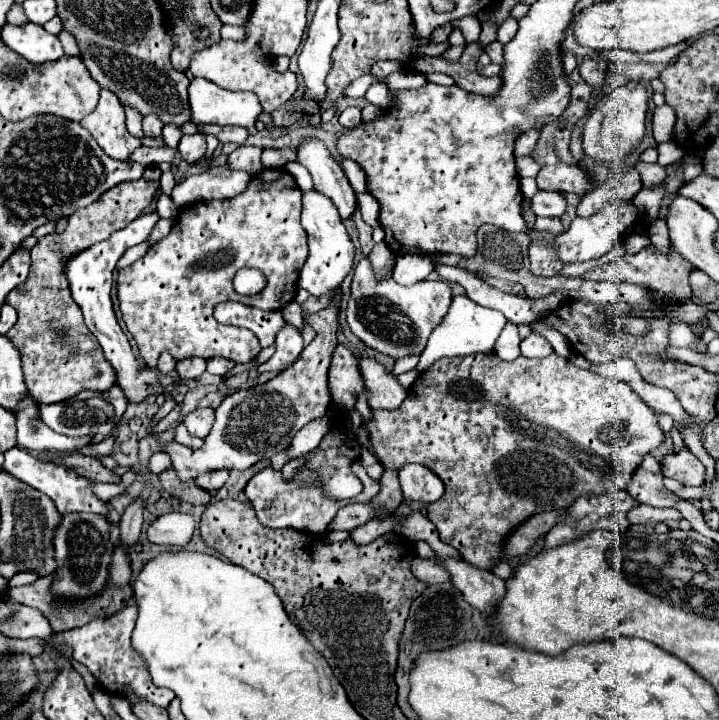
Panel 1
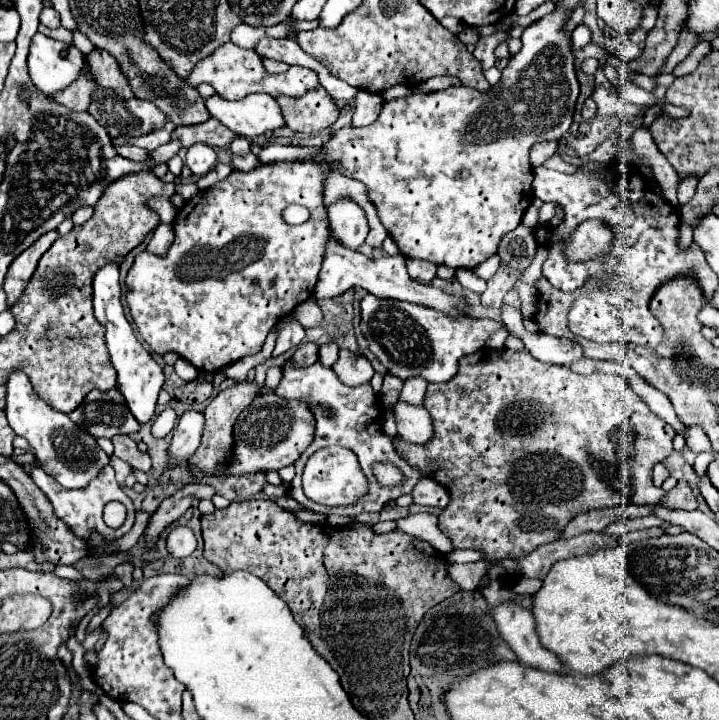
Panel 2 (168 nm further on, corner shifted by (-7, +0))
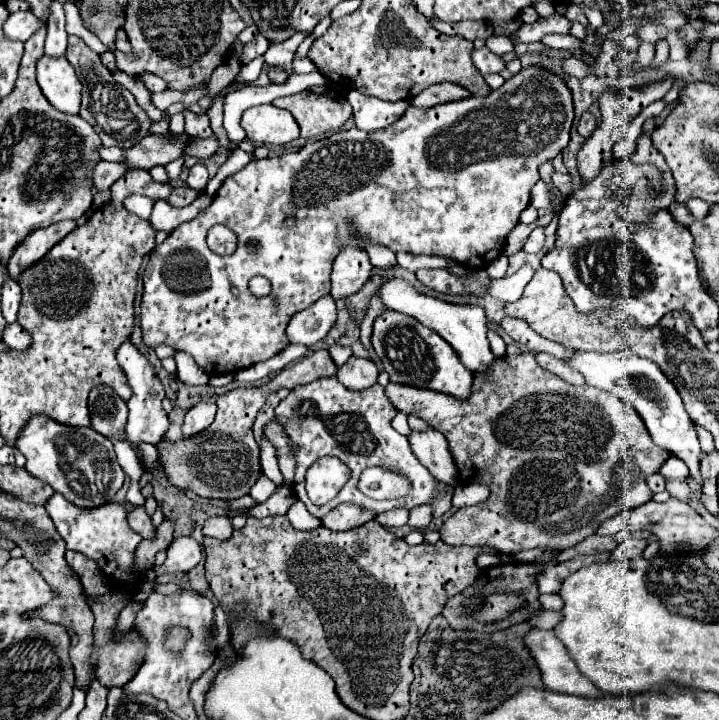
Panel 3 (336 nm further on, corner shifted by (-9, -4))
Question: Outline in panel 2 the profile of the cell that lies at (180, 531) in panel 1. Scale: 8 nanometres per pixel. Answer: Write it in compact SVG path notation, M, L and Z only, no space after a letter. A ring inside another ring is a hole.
M176 526L166 538L166 548L174 558L186 558L196 550L194 532L188 526Z

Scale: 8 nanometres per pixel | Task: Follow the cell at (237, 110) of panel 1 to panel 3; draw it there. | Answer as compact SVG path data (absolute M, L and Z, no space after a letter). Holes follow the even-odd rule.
M274 104L252 106L242 114L242 128L252 142L262 144L288 144L298 138L300 128L288 110L276 108Z

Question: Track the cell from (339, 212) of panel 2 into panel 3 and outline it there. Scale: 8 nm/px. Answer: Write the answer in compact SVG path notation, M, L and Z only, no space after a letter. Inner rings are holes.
M346 244L334 260L332 268L332 298L344 298L358 292L368 280L372 264L368 254L352 244Z

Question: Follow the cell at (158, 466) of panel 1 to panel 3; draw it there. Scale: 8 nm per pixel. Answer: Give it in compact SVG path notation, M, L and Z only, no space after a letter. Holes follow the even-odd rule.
M198 402L196 406L192 406L184 416L182 436L190 438L208 428L214 422L214 414L216 414L216 404L212 402Z

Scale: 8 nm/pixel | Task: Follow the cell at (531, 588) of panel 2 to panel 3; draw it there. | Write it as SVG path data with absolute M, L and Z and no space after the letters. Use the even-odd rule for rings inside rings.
M540 594L540 604L546 610L560 610L562 608L562 598L558 594Z

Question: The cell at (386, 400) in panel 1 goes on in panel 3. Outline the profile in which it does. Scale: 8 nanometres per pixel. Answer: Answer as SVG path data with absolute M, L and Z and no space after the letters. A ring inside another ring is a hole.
M428 428L422 432L410 432L408 442L416 458L430 470L430 474L444 484L456 486L456 466L452 462L446 438L438 430Z

